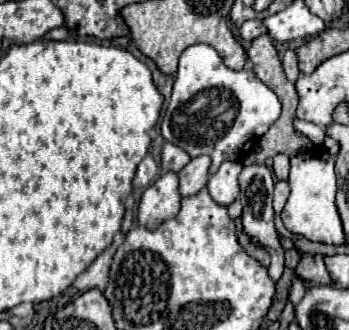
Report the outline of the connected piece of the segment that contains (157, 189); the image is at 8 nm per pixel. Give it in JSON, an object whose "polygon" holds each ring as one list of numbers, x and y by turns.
{"polygon":[[164,173,142,193,138,203,138,225,154,231,166,219,178,215,180,199,176,173]]}

